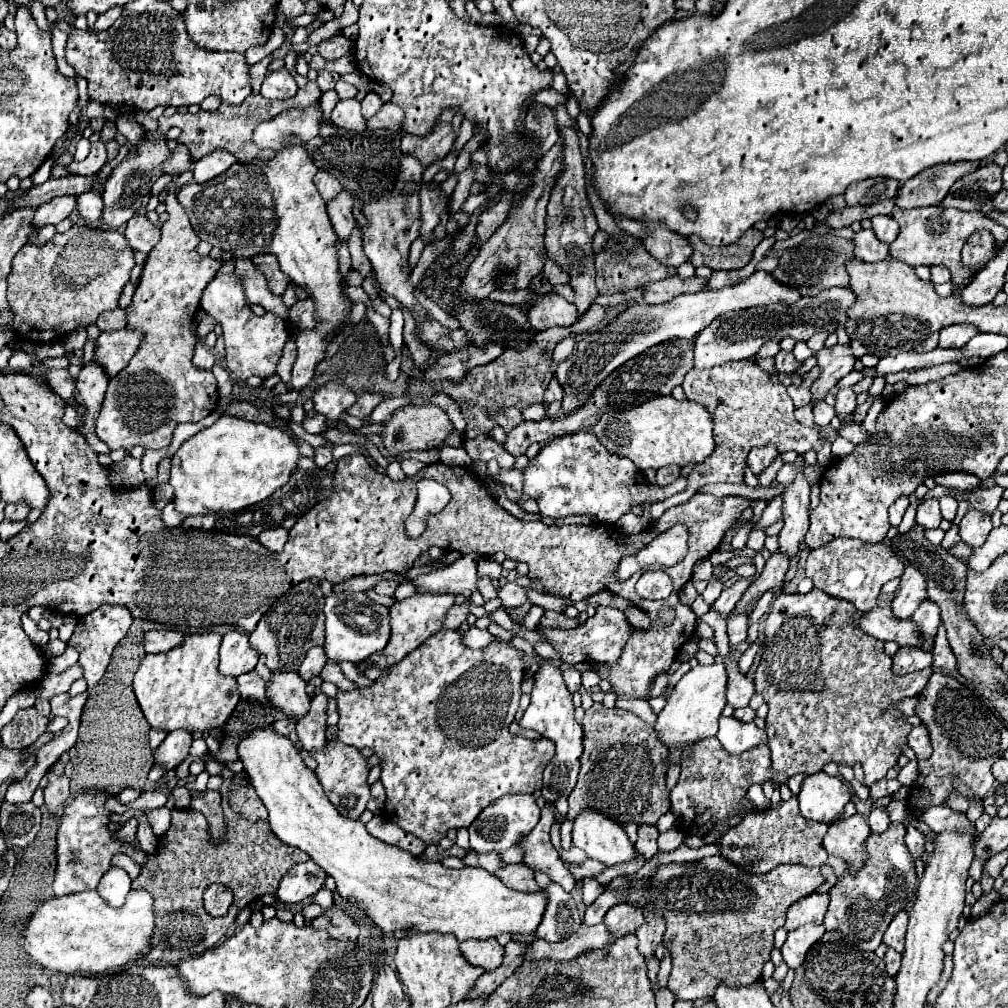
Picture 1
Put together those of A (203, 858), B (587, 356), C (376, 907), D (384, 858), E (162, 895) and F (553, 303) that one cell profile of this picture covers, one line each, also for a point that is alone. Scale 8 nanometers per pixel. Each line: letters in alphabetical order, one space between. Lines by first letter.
A E
B
C D
F

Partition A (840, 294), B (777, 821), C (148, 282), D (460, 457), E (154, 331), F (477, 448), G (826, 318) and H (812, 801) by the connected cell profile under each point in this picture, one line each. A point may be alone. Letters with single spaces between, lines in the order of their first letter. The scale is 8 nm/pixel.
A G
B
C E
D
F
H

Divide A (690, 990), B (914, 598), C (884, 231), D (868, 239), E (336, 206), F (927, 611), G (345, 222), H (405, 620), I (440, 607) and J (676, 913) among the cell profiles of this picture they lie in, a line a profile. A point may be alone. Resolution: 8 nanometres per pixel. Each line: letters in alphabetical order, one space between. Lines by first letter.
A J
B
C
D
E G
F
H I

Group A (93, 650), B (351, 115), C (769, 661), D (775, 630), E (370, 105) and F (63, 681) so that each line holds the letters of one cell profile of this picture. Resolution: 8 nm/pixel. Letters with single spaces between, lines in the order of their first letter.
A
B
C D
E
F

